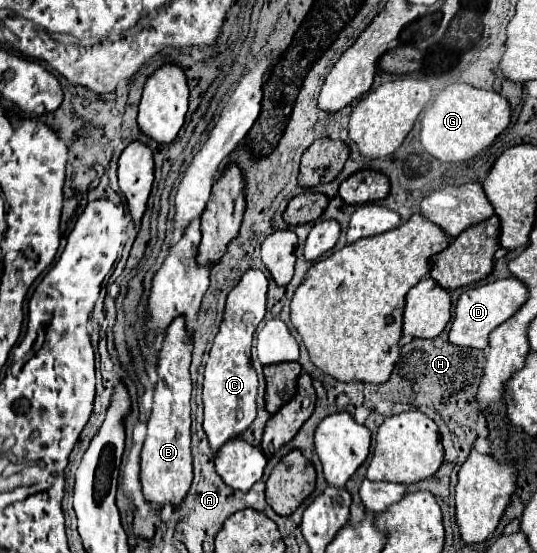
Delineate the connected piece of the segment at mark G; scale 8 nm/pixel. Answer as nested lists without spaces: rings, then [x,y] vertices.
[[[456,82],[446,86],[436,96],[432,106],[424,110],[420,142],[428,154],[442,162],[464,162],[488,148],[498,138],[498,134],[508,128],[510,118],[512,110],[502,94]]]

